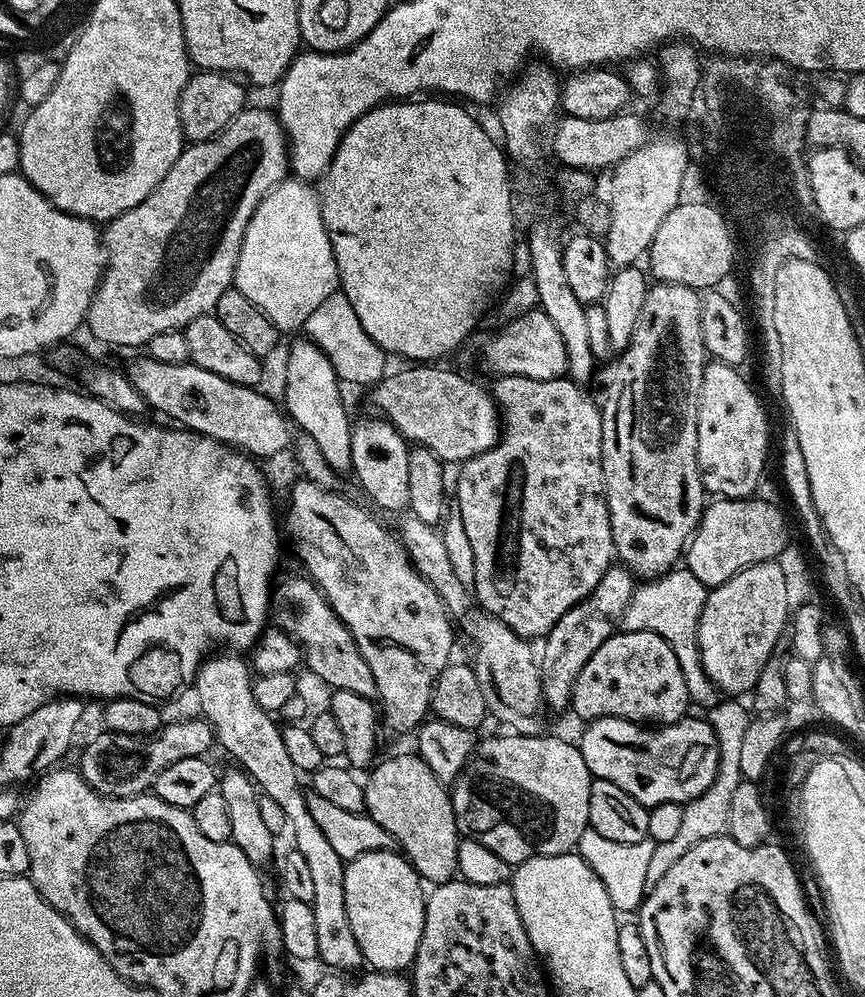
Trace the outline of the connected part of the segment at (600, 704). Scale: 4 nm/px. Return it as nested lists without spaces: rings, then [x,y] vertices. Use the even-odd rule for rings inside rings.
[[[617,631],[594,650],[590,662],[582,666],[574,682],[570,708],[584,722],[617,716],[645,726],[663,726],[685,719],[687,712],[684,711],[690,708],[690,701],[682,666],[678,666],[678,658],[665,640],[653,632]]]

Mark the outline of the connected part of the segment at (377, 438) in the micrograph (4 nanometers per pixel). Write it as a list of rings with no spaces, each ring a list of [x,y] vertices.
[[[383,418],[376,420],[356,420],[352,426],[350,454],[352,472],[360,483],[360,488],[380,508],[396,512],[408,508],[410,485],[408,479],[409,441],[400,435],[394,425]]]

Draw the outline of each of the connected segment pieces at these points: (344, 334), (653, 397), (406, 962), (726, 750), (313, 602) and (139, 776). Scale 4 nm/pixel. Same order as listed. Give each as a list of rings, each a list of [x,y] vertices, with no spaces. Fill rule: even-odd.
[[[339,290],[330,294],[313,314],[304,327],[305,335],[313,344],[316,344],[329,358],[337,377],[343,382],[369,382],[369,384],[383,379],[388,366],[387,352],[378,346],[376,342],[364,330],[358,321],[354,308],[344,292]]]
[[[653,283],[642,302],[642,310],[638,310],[634,334],[619,356],[620,361],[608,376],[608,389],[600,410],[604,497],[610,512],[612,547],[615,559],[633,577],[655,578],[669,571],[679,556],[681,559],[706,507],[704,483],[696,461],[696,409],[700,407],[700,382],[706,363],[697,289]]]
[[[385,850],[383,852],[367,852],[362,854],[356,860],[347,861],[344,870],[344,885],[346,886],[346,918],[350,918],[350,926],[354,930],[354,938],[358,938],[358,950],[362,950],[364,955],[364,964],[369,969],[377,972],[399,972],[411,969],[413,960],[416,959],[416,951],[420,945],[422,938],[422,930],[424,929],[424,901],[426,899],[426,888],[422,883],[420,876],[412,869],[411,864],[399,851]]]
[[[724,698],[721,699],[719,704],[707,709],[706,719],[708,725],[712,727],[718,738],[718,770],[716,771],[716,777],[710,782],[710,786],[701,796],[689,800],[684,805],[682,826],[679,827],[678,834],[674,838],[670,838],[670,842],[662,842],[656,845],[654,854],[650,857],[650,867],[646,870],[646,886],[648,889],[653,888],[658,882],[662,882],[666,870],[670,870],[670,866],[674,866],[674,862],[678,862],[678,858],[682,858],[682,854],[686,854],[686,850],[690,850],[706,838],[723,836],[727,833],[730,798],[734,798],[734,790],[738,790],[742,779],[740,774],[742,738],[750,721],[749,709],[745,705],[744,709],[739,704],[740,702],[736,698]]]
[[[294,576],[275,585],[270,596],[270,616],[273,623],[283,629],[300,645],[309,671],[330,685],[331,689],[350,690],[368,699],[377,697],[377,683],[369,663],[361,656],[356,640],[328,604],[323,592],[309,577]]]
[[[199,717],[169,721],[156,735],[147,738],[107,730],[101,733],[85,748],[78,770],[84,781],[97,793],[112,797],[143,795],[166,766],[182,758],[205,755],[214,742],[210,723]]]

